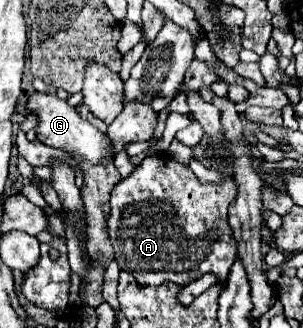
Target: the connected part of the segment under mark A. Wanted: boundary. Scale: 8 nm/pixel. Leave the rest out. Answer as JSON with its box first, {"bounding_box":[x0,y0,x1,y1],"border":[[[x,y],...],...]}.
{"bounding_box":[107,153,237,287],"border":[[[155,153],[141,161],[135,171],[121,179],[113,191],[111,191],[111,211],[107,219],[107,233],[115,249],[115,261],[123,271],[129,271],[137,283],[157,287],[165,281],[187,285],[195,279],[199,279],[205,273],[213,273],[219,283],[223,285],[223,279],[227,279],[227,271],[231,269],[231,263],[237,259],[237,245],[233,239],[233,231],[227,223],[227,207],[235,199],[235,183],[231,179],[221,183],[199,183],[197,175],[175,161],[167,153]]]}

